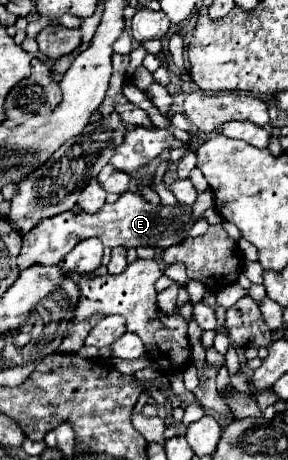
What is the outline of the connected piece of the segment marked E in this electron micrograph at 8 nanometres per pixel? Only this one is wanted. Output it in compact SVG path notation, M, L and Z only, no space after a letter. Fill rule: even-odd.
M123 192L117 202L105 203L101 212L97 212L97 214L61 212L57 216L41 220L31 232L27 232L23 236L23 248L21 248L21 254L17 256L19 270L29 268L29 264L45 264L45 266L59 264L61 258L77 242L91 238L91 236L101 238L103 246L107 246L107 248L115 248L115 246L169 248L173 244L179 244L185 238L185 234L189 232L189 228L193 226L193 222L197 220L195 216L187 216L171 206L153 206L143 196L139 196L135 192Z

